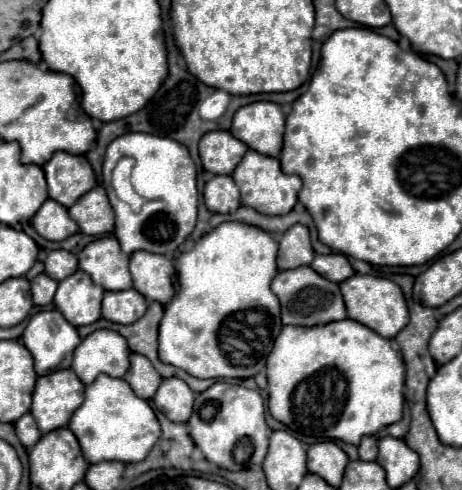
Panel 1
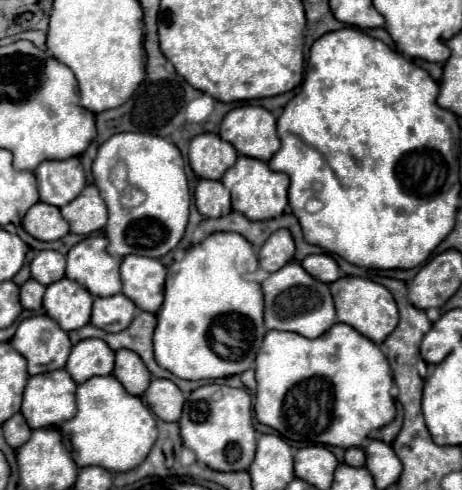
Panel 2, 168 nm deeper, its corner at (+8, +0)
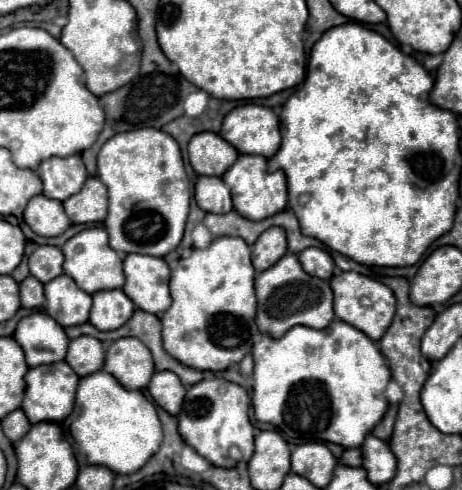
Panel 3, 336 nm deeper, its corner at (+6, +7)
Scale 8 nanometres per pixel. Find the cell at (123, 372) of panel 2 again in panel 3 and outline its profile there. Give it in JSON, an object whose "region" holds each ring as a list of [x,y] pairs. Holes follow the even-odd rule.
{"region":[[[118,338],[106,348],[104,372],[112,374],[126,390],[142,390],[154,374],[150,350],[138,338]]]}

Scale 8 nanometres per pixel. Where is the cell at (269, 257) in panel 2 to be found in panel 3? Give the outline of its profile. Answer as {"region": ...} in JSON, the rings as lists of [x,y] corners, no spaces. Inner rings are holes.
{"region":[[[268,228],[260,234],[260,238],[252,244],[252,264],[256,272],[264,272],[274,266],[286,254],[286,234],[282,228]]]}

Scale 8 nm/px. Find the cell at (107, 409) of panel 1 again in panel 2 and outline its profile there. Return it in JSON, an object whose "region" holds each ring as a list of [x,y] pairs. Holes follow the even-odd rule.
{"region":[[[106,375],[106,377],[92,377],[86,383],[78,385],[76,403],[78,403],[78,413],[61,426],[60,432],[68,441],[64,444],[71,445],[66,448],[72,452],[71,457],[78,467],[98,465],[98,467],[108,467],[108,471],[112,471],[112,473],[118,473],[118,471],[130,471],[144,461],[144,457],[152,449],[158,433],[156,433],[156,421],[154,421],[150,409],[140,401],[140,397],[128,395],[124,391],[122,383],[114,375]]]}

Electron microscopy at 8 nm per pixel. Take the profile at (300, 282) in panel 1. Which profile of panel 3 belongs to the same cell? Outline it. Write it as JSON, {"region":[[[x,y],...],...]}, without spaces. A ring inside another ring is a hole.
{"region":[[[294,254],[284,256],[272,268],[258,274],[254,290],[258,298],[258,312],[256,312],[258,330],[270,334],[272,338],[282,338],[296,324],[310,328],[326,328],[334,320],[330,284],[326,280],[318,280],[306,274]]]}

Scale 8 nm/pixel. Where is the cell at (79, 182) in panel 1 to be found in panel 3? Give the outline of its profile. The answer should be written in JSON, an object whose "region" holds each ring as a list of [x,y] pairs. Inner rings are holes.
{"region":[[[78,154],[68,158],[48,158],[38,166],[36,174],[44,184],[44,196],[56,200],[66,200],[78,192],[88,178],[86,166]]]}

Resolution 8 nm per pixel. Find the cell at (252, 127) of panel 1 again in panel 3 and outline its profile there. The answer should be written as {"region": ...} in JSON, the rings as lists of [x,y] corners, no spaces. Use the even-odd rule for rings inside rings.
{"region":[[[244,104],[226,114],[220,136],[240,154],[272,158],[280,148],[278,116],[258,104]]]}

